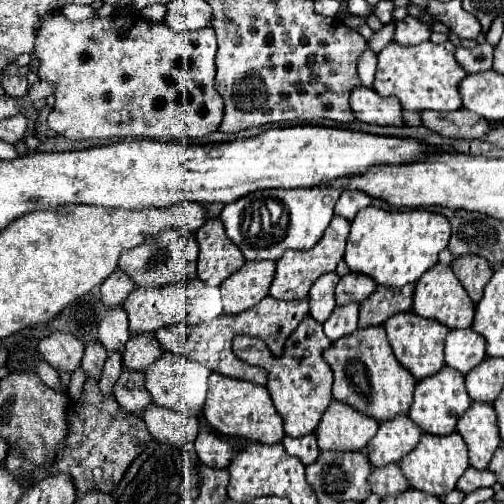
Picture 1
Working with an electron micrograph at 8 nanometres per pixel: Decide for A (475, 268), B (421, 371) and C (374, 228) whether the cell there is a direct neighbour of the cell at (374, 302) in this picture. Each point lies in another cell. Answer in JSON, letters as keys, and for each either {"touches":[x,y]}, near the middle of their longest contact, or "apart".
{"A":"apart","B":{"touches":[395,314]},"C":{"touches":[395,288]}}

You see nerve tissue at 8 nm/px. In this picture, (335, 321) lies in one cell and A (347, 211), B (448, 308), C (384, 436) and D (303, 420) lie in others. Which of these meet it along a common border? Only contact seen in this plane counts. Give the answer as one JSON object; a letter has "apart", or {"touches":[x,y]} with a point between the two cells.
{"A":"apart","B":"apart","C":"apart","D":{"touches":[326,335]}}

